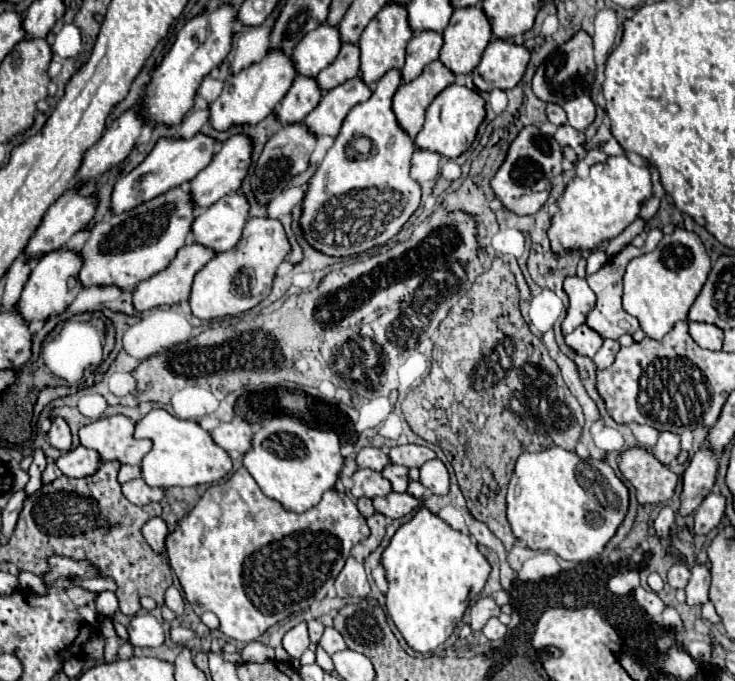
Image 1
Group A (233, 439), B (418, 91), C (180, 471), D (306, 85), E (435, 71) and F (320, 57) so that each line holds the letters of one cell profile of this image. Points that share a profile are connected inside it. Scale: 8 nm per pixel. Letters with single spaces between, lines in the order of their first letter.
A
B E
C
D
F

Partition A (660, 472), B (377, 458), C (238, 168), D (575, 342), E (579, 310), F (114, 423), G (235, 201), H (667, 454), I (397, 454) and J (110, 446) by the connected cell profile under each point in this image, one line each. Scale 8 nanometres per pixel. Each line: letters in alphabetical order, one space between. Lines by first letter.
A
B
C
D
E
F J
G
H
I

